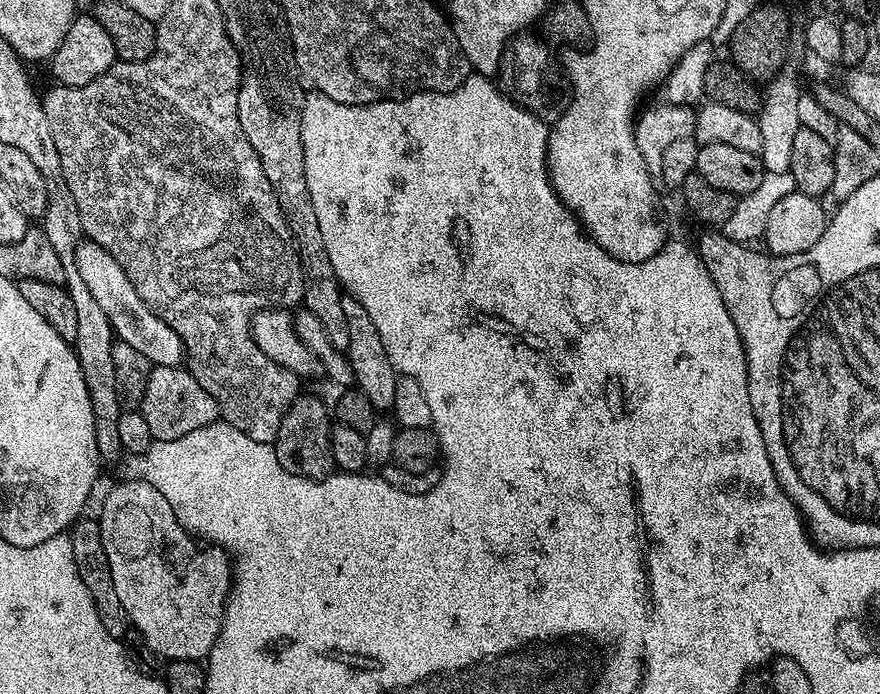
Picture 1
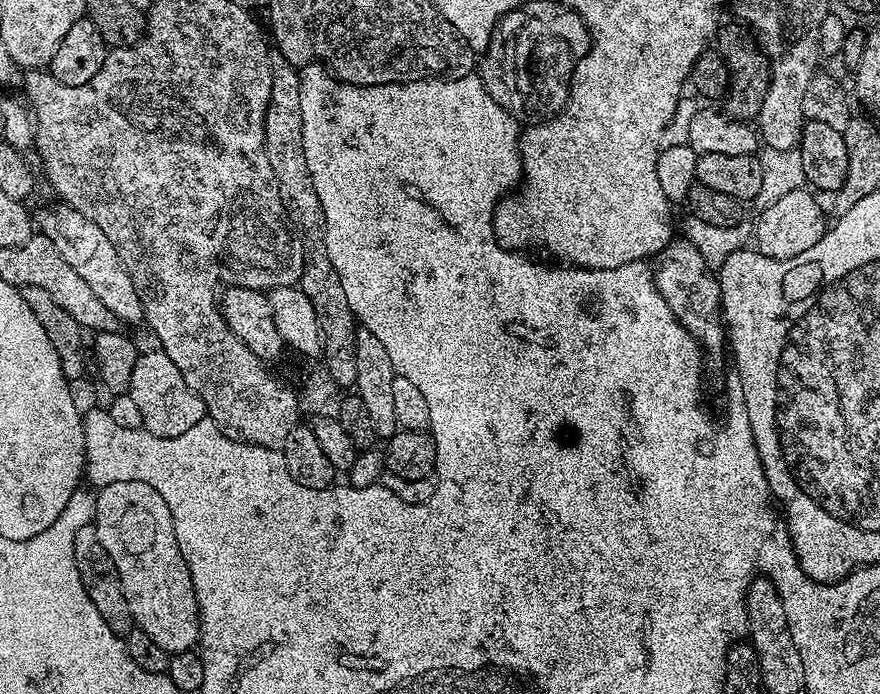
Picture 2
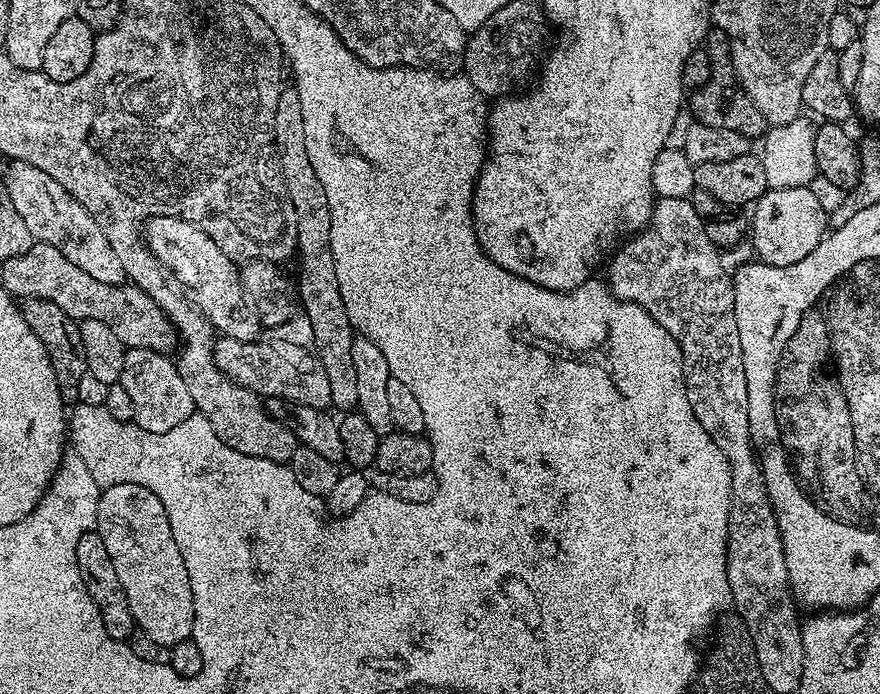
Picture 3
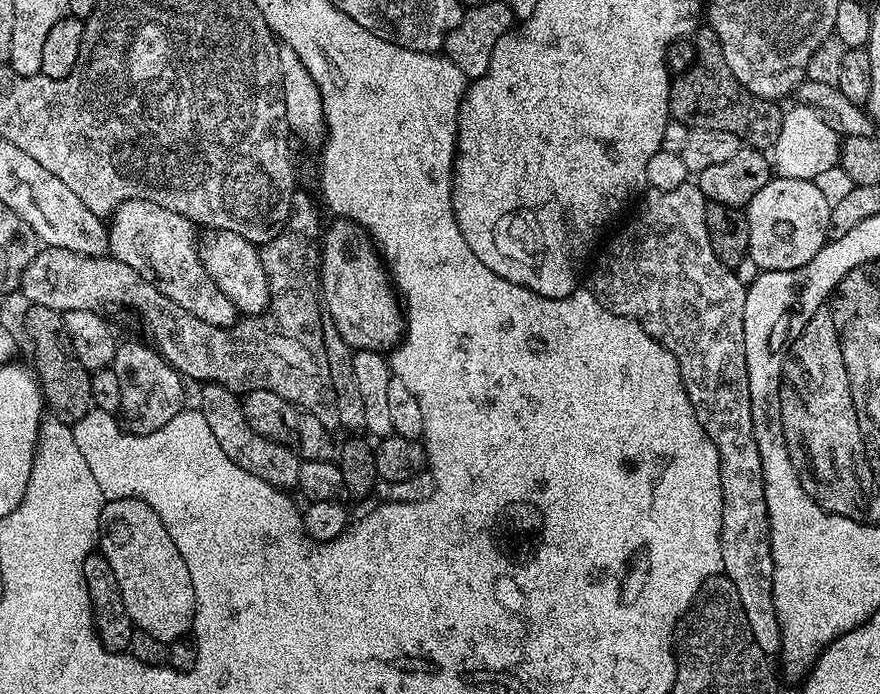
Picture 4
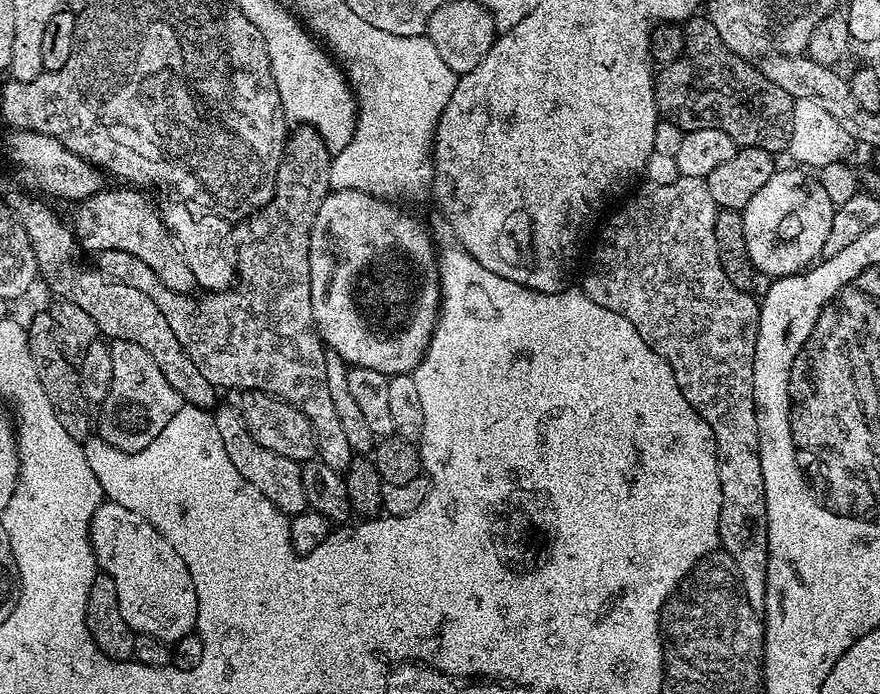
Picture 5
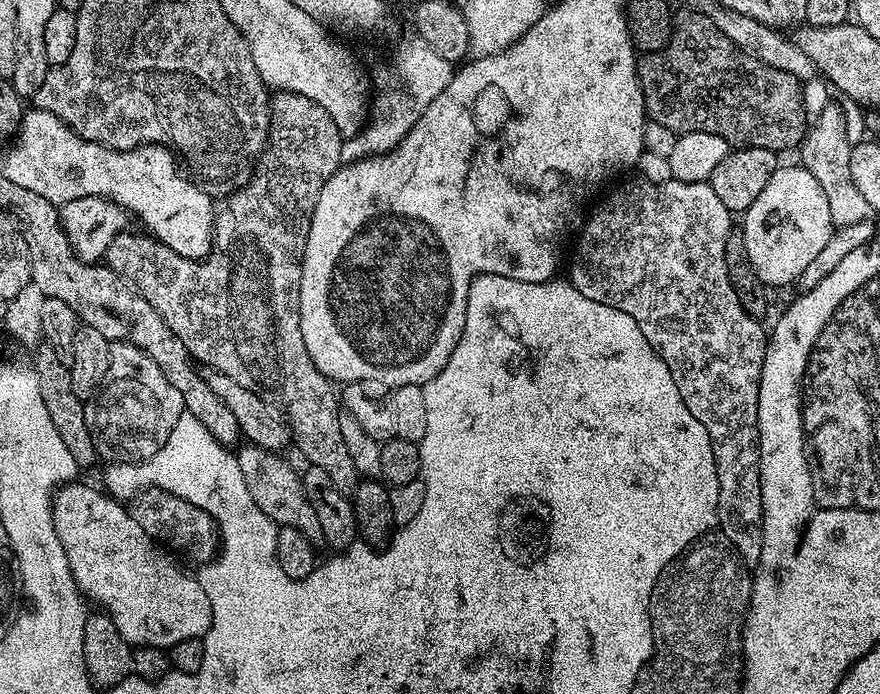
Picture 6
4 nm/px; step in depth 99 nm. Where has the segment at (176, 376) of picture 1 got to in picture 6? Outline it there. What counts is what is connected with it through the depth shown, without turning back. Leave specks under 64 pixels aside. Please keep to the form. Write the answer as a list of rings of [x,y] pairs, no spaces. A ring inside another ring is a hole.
[[[119,342],[111,345],[109,369],[92,399],[84,405],[86,430],[90,430],[97,457],[114,464],[139,464],[157,454],[184,411],[182,394],[166,382],[158,362],[138,350],[138,346]]]

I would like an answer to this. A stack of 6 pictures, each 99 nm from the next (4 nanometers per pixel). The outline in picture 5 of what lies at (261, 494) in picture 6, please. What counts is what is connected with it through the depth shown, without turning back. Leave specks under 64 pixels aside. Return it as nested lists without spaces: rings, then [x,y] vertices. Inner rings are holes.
[[[231,403],[223,404],[215,409],[214,419],[222,438],[222,446],[226,446],[230,462],[238,466],[238,474],[242,474],[246,482],[258,486],[258,490],[262,490],[262,494],[266,494],[266,498],[270,498],[270,502],[274,502],[274,506],[278,506],[278,510],[282,510],[285,516],[291,518],[305,511],[308,499],[306,490],[302,490],[301,465],[290,458],[282,458],[282,454],[274,454],[274,450],[266,450],[266,446],[259,442],[254,442],[254,438],[250,438],[250,430],[246,430],[239,408]]]

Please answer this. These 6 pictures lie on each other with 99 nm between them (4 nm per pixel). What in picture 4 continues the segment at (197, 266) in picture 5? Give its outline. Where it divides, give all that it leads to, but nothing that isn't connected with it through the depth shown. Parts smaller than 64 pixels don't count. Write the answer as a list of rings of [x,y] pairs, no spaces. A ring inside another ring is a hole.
[[[216,232],[208,234],[208,237],[199,241],[200,261],[202,266],[206,266],[206,272],[234,302],[237,313],[244,316],[258,316],[268,309],[268,302],[271,300],[270,286],[266,278],[266,272],[262,270],[262,260],[260,258],[260,248],[251,244],[246,238],[242,238],[233,232]]]

